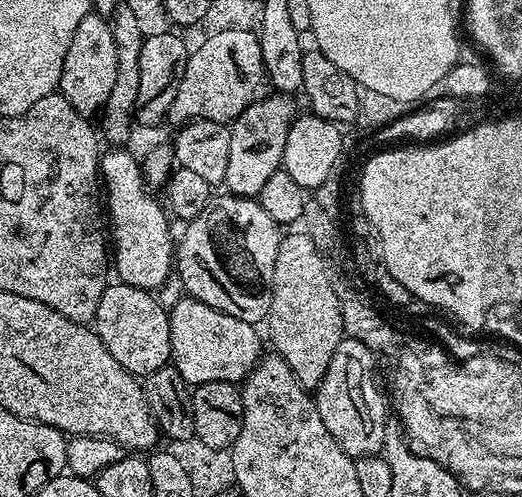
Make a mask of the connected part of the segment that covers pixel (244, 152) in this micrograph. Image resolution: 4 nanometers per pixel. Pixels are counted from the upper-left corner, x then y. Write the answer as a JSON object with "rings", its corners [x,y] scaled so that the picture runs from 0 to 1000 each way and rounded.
{"rings":[[[517,185],[511,197],[489,195],[467,225],[441,254],[437,290],[437,346],[431,380],[458,398],[487,398],[506,378],[513,354],[529,346],[540,330],[544,290],[556,264],[556,249],[567,235],[567,223],[556,215],[557,199],[538,185]]]}

